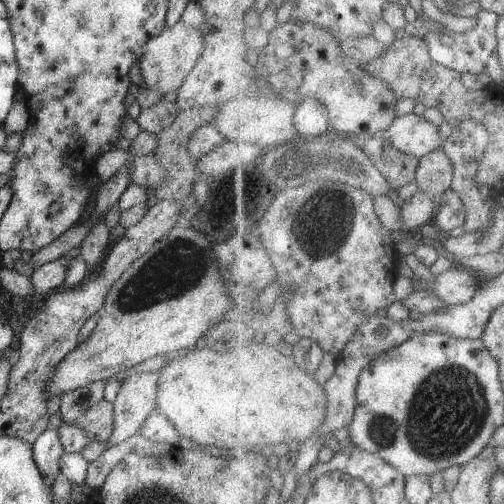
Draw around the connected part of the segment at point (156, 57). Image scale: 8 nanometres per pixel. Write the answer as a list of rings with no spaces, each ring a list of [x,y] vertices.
[[[181,21],[150,38],[146,43],[144,54],[138,61],[144,88],[160,92],[163,97],[168,92],[179,90],[179,86],[185,82],[186,75],[194,68],[203,53],[203,46],[203,34],[199,29],[186,26]]]

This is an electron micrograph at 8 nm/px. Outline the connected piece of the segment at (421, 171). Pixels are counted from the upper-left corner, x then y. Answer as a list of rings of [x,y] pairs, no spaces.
[[[443,148],[436,149],[421,159],[417,172],[420,190],[433,195],[439,201],[447,190],[453,188],[454,181],[455,164]]]

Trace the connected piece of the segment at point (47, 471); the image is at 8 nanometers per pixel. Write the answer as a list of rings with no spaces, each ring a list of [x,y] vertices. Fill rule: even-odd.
[[[46,429],[32,445],[36,466],[41,470],[44,480],[53,484],[55,476],[61,472],[59,460],[65,450],[60,444],[57,430]]]

